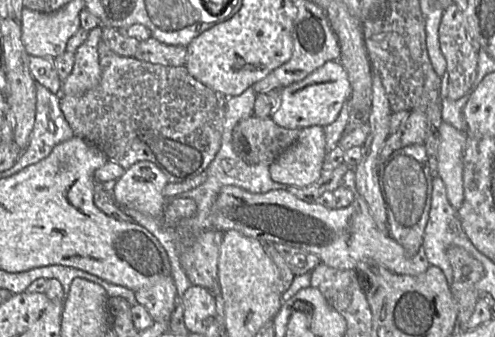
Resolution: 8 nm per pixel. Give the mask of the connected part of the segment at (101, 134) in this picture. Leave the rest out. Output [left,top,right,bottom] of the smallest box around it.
[60,39,229,183]

